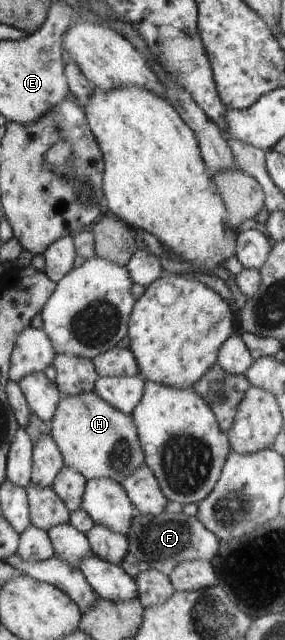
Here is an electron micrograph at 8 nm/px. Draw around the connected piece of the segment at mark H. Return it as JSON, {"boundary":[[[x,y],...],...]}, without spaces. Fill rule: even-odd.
{"boundary":[[[95,391],[73,396],[60,394],[59,404],[49,424],[51,438],[61,452],[64,465],[79,472],[86,480],[109,478],[121,485],[129,474],[133,474],[133,470],[145,463],[132,416],[115,410]]]}

